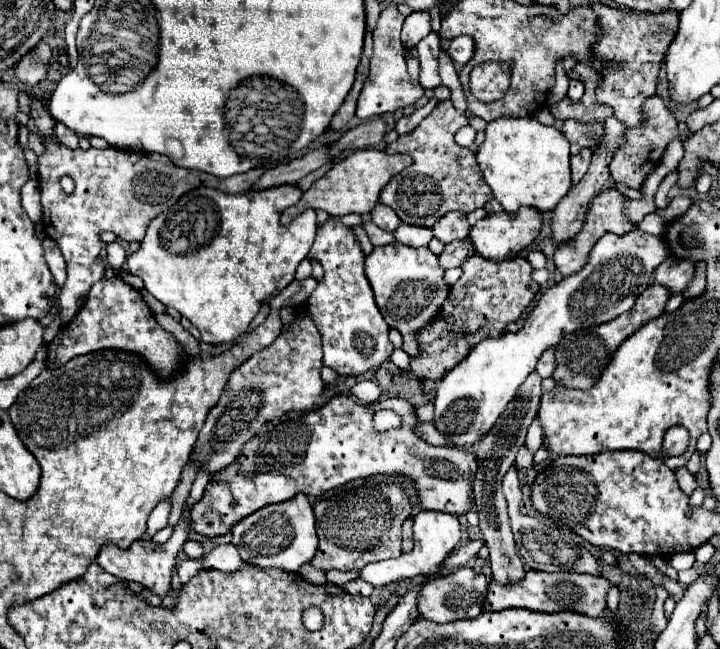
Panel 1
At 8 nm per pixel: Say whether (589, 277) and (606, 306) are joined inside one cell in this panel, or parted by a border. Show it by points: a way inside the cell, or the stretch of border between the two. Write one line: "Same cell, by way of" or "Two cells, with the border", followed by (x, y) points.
Same cell, by way of (600, 291)

